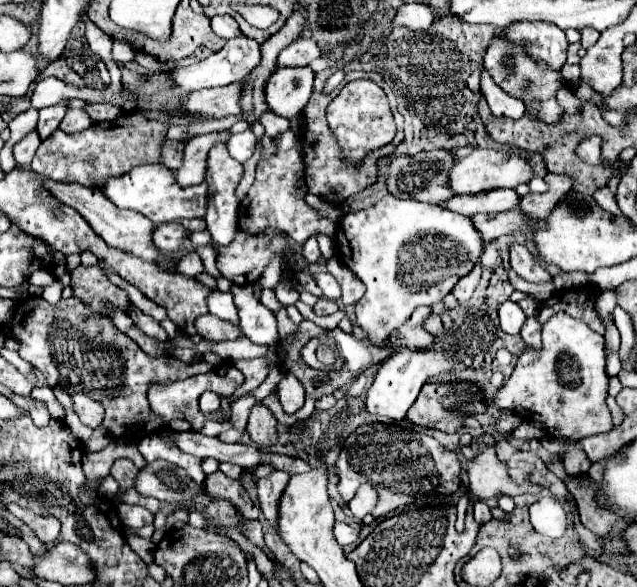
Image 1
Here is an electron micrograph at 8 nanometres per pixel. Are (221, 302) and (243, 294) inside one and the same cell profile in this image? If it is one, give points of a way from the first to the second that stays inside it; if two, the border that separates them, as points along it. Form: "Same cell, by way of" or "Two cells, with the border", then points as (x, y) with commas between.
Two cells, with the border (230, 292), (234, 300), (234, 305), (236, 305), (236, 309), (238, 310), (239, 325)

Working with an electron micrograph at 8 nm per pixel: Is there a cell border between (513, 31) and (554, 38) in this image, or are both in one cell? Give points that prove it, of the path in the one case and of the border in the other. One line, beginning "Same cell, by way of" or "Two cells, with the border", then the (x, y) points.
Same cell, by way of (554, 36)

